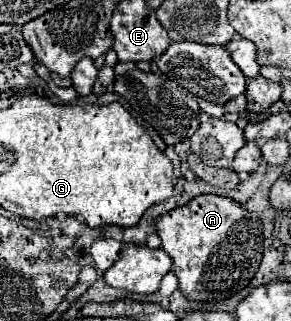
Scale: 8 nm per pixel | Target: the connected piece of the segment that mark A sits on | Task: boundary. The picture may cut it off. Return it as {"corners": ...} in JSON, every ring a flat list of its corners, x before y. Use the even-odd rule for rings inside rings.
{"corners":[[199,195,187,205,161,215,157,219,157,235,163,241,161,249,173,259,179,291,191,301,221,301,227,299,227,295,235,295,235,291,247,287,251,275,255,275,255,267,259,267,259,255,263,255,261,219,255,213,243,209,237,201,219,195]]}

